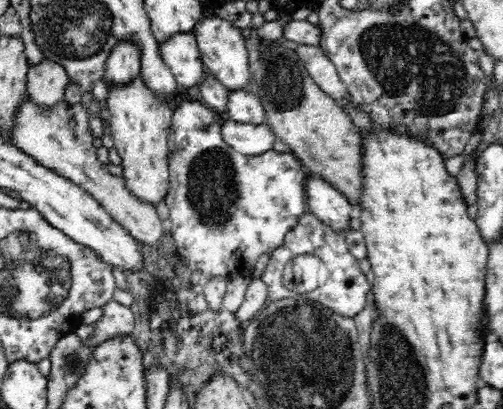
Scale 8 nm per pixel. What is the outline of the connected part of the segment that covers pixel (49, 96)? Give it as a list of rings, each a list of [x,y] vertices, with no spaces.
[[[44,59],[41,63],[29,68],[26,81],[26,98],[31,102],[50,108],[63,102],[69,78],[63,66]]]

